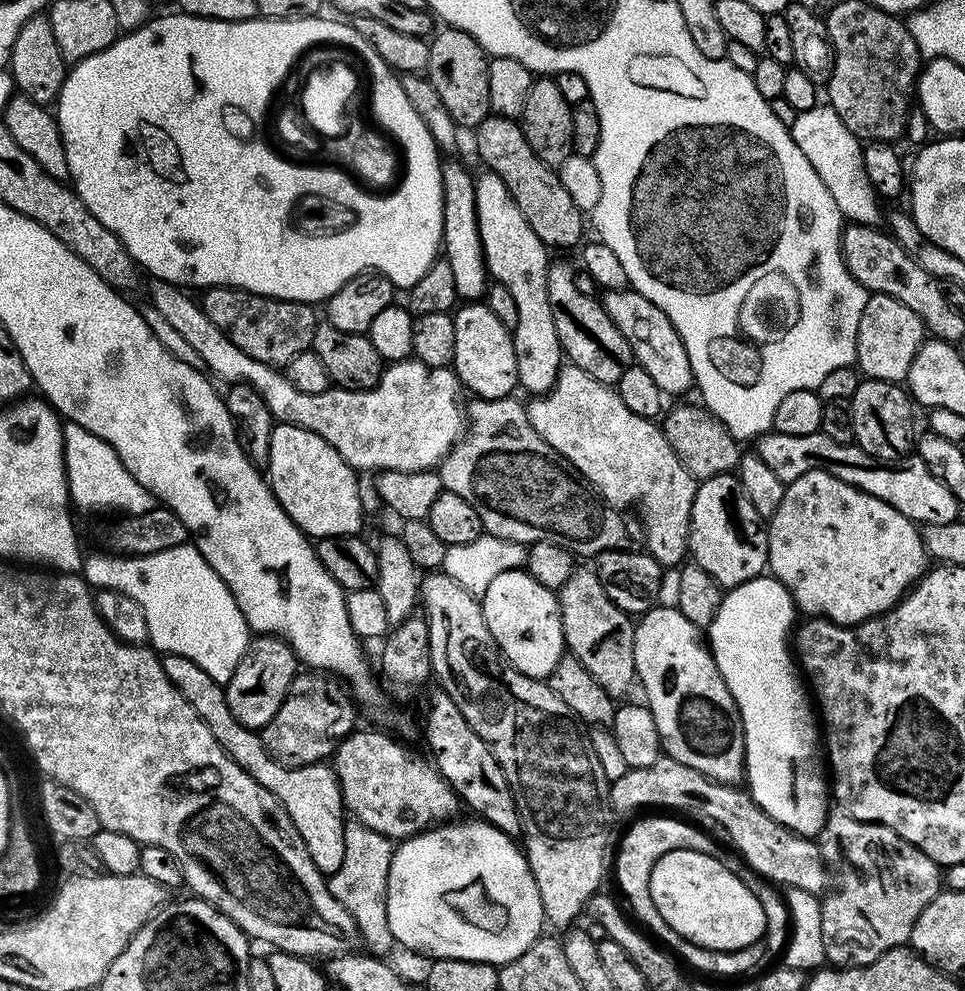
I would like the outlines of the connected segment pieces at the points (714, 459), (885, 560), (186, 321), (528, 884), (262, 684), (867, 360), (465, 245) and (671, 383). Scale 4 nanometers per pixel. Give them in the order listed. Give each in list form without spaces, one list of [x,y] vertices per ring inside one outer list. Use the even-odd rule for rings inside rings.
[[[680,404],[677,408],[669,407],[663,413],[664,437],[670,442],[682,466],[696,481],[703,482],[715,476],[735,473],[742,455],[741,441],[732,437],[730,430],[713,412],[696,404]]]
[[[810,470],[802,474],[793,484],[787,485],[782,494],[782,503],[778,505],[778,510],[767,521],[768,529],[768,566],[767,571],[777,582],[792,595],[792,602],[805,617],[819,618],[821,620],[833,620],[835,624],[860,624],[863,620],[872,620],[876,616],[889,612],[904,597],[904,593],[915,585],[916,581],[929,571],[930,557],[924,551],[924,537],[921,529],[910,518],[898,514],[894,506],[882,502],[882,498],[874,498],[838,478],[834,478],[823,470]]]
[[[153,279],[150,283],[149,303],[152,303],[158,314],[165,318],[186,342],[205,359],[209,371],[218,374],[230,384],[245,383],[266,402],[273,421],[290,426],[298,426],[302,430],[310,430],[318,434],[318,438],[326,438],[338,454],[342,454],[345,462],[361,473],[372,472],[427,472],[435,469],[441,460],[445,460],[448,451],[461,439],[466,428],[466,412],[460,408],[460,392],[462,385],[451,367],[427,368],[421,360],[409,358],[389,363],[380,381],[361,392],[351,392],[345,388],[329,386],[322,394],[306,394],[289,382],[287,375],[279,368],[271,368],[268,364],[251,358],[230,342],[222,330],[210,321],[199,303],[184,292],[179,285],[165,280]]]
[[[483,818],[471,819],[461,824],[441,823],[395,845],[386,902],[390,934],[397,945],[429,952],[432,958],[458,958],[499,966],[518,958],[522,950],[540,939],[546,928],[542,898],[521,845]]]
[[[253,635],[249,639],[246,650],[242,654],[230,682],[224,685],[224,693],[226,694],[226,702],[230,706],[230,714],[234,714],[234,718],[238,718],[238,722],[242,722],[242,726],[257,730],[264,728],[266,722],[270,722],[270,718],[274,718],[274,714],[278,714],[278,706],[282,706],[282,702],[290,690],[290,682],[294,682],[297,671],[298,661],[296,655],[285,640],[281,640],[278,636]]]
[[[881,292],[869,295],[866,310],[862,310],[862,318],[858,318],[855,367],[867,379],[900,384],[907,381],[910,362],[914,362],[914,354],[918,354],[925,339],[922,318],[918,318],[910,306]]]
[[[445,161],[443,170],[442,256],[454,266],[454,286],[461,301],[476,302],[488,291],[490,277],[478,230],[476,186],[472,174],[458,162]]]
[[[634,290],[605,291],[602,296],[602,303],[606,314],[622,330],[622,338],[630,342],[632,359],[650,378],[654,378],[662,391],[669,397],[680,396],[689,387],[693,387],[692,367],[690,366],[690,354],[686,354],[686,346],[674,330],[674,322],[666,318],[666,314],[650,298],[638,294]]]

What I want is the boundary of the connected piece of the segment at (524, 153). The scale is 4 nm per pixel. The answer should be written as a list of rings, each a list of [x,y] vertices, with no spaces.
[[[490,114],[474,130],[474,136],[476,150],[484,166],[502,178],[526,222],[530,222],[530,230],[534,230],[534,234],[538,234],[538,238],[549,249],[574,247],[584,236],[585,213],[580,212],[571,201],[570,194],[562,187],[559,175],[542,163],[530,149],[519,123]]]

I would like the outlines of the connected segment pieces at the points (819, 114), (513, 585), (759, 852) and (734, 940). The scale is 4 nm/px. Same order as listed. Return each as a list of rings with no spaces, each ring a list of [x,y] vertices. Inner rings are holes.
[[[817,104],[808,111],[797,113],[790,130],[799,150],[809,159],[815,172],[822,178],[823,185],[834,198],[841,217],[849,223],[875,227],[881,221],[882,212],[880,216],[879,199],[865,177],[863,145],[838,118],[832,106]]]
[[[515,568],[498,574],[482,598],[486,626],[498,642],[502,654],[522,674],[535,680],[547,681],[558,666],[558,658],[566,655],[562,614],[557,593],[542,586],[528,571]]]
[[[661,755],[660,760],[654,762],[654,766],[630,768],[626,774],[622,774],[622,778],[611,781],[610,799],[617,813],[644,808],[640,810],[667,810],[669,813],[683,814],[688,818],[705,816],[706,819],[713,820],[732,839],[731,847],[735,849],[740,859],[765,881],[776,886],[784,884],[785,889],[797,888],[813,894],[824,894],[829,891],[830,873],[820,853],[820,845],[815,839],[800,836],[797,832],[791,832],[786,826],[774,822],[774,818],[770,818],[770,814],[759,808],[743,787],[719,784],[717,780],[702,775],[698,770],[678,762],[672,756]]]
[[[670,850],[662,854],[662,858],[658,858],[650,874],[650,898],[652,906],[658,910],[658,914],[666,921],[668,927],[673,928],[683,940],[697,944],[701,950],[737,952],[765,939],[767,915],[763,913],[759,898],[752,894],[722,862],[705,853],[694,850]]]

